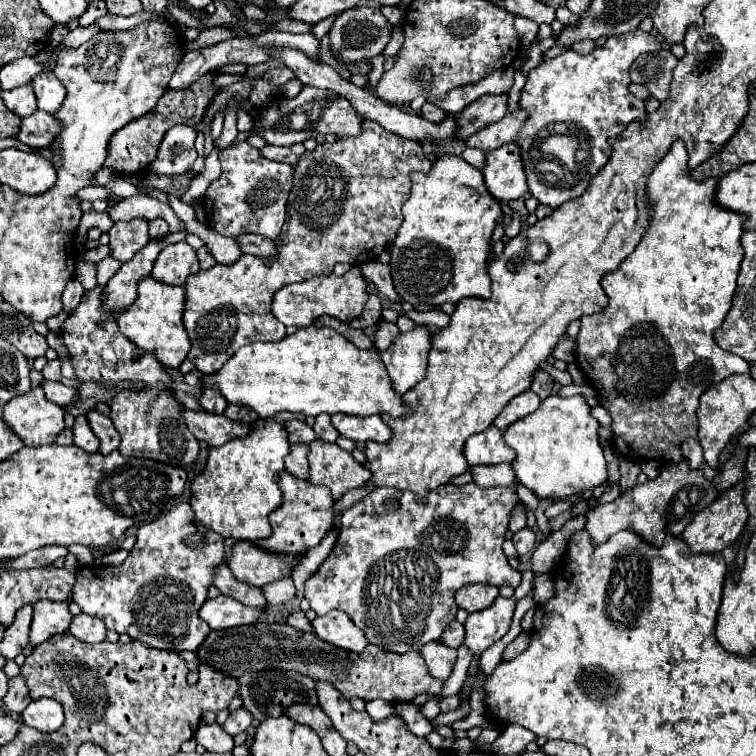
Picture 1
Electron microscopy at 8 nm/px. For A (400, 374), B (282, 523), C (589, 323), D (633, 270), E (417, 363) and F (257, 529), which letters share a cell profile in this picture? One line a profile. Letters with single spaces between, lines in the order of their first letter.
A E
B
C D
F

